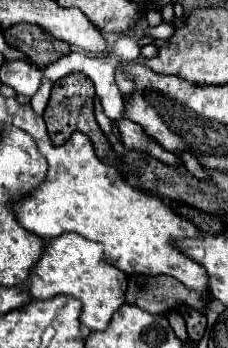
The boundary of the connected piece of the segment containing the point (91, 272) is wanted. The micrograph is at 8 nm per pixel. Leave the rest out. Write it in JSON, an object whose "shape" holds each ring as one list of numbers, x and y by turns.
{"shape":[[61,234,57,240,45,244,41,260,35,264,29,276,29,292,33,298,47,300,55,296,73,296,83,302,81,322,89,330,105,330,113,314,125,304,127,274,105,262,103,246,91,242,79,234]]}

